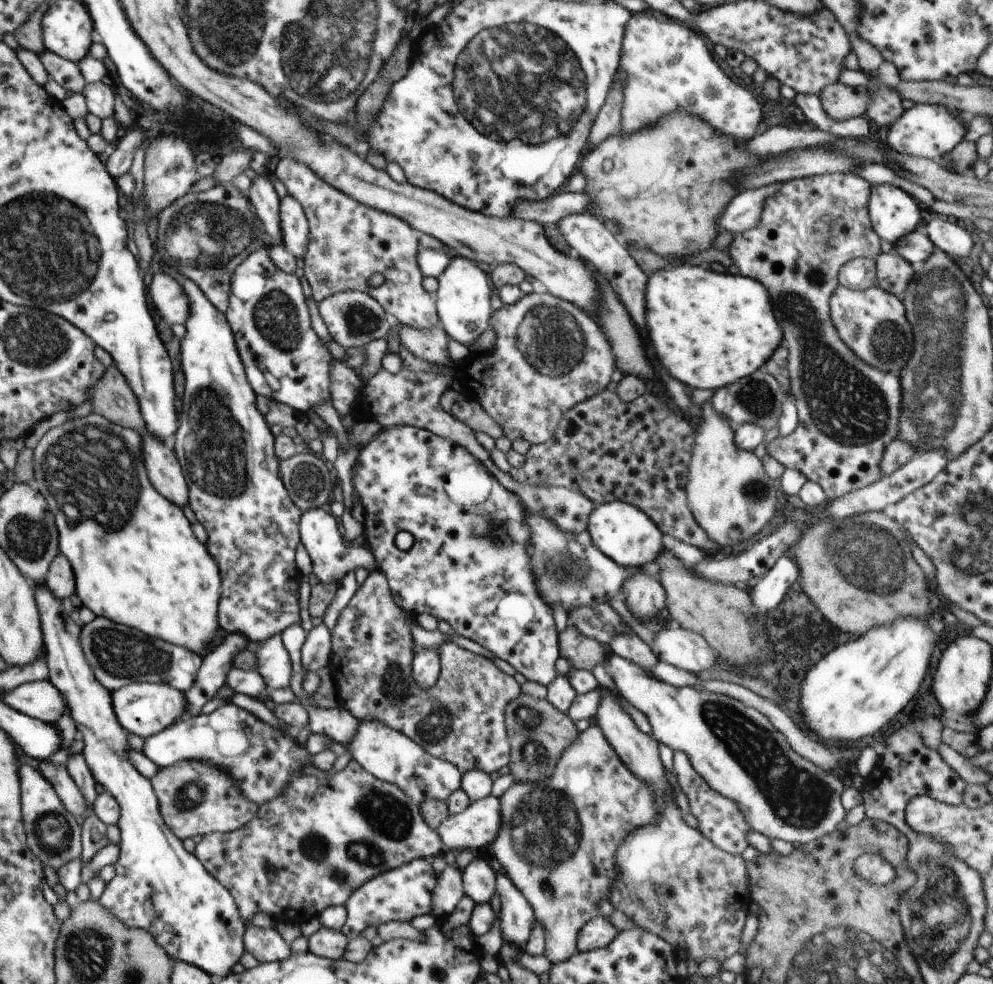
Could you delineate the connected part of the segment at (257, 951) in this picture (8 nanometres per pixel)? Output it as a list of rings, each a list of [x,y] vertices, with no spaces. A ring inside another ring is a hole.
[[[248,926],[247,936],[244,938],[247,951],[259,963],[273,963],[286,960],[292,956],[290,945],[273,928],[258,928]]]

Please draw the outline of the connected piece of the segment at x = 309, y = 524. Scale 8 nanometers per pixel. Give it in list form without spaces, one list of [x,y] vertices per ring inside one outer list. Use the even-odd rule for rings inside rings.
[[[327,507],[310,508],[303,511],[299,522],[301,543],[306,547],[312,562],[313,573],[322,583],[337,583],[348,572],[357,568],[366,568],[372,572],[377,568],[372,551],[363,546],[348,546],[344,542],[342,527],[337,517]]]

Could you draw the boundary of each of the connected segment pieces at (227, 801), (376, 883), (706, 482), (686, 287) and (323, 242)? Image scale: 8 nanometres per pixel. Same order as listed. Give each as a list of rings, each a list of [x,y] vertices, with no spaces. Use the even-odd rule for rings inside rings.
[[[185,760],[174,767],[160,768],[158,774],[149,779],[158,794],[163,820],[181,841],[193,836],[238,831],[259,812],[259,804],[248,800],[224,769],[202,760]]]
[[[416,858],[408,864],[402,864],[396,870],[389,870],[365,882],[348,898],[345,907],[347,919],[341,931],[352,940],[362,934],[368,926],[379,927],[390,921],[411,922],[414,916],[430,914],[432,910],[432,888],[436,886],[437,874],[431,860]]]
[[[711,400],[701,408],[702,414],[694,421],[696,436],[688,467],[687,502],[696,522],[720,550],[760,532],[782,510],[784,498],[764,472],[761,459],[736,446],[736,427],[716,414]]]
[[[688,264],[660,269],[648,278],[645,298],[648,340],[658,362],[692,389],[718,390],[750,376],[783,342],[767,288],[733,270],[718,273]]]
[[[282,158],[275,162],[271,167],[270,174],[284,183],[287,194],[302,204],[306,218],[308,218],[310,236],[308,236],[306,256],[303,258],[304,276],[311,286],[312,297],[317,303],[337,292],[346,292],[347,290],[366,292],[374,300],[377,300],[388,316],[397,323],[406,324],[406,326],[412,326],[418,330],[424,328],[430,330],[430,328],[438,326],[440,322],[435,296],[426,292],[423,287],[424,276],[418,266],[418,252],[421,247],[418,240],[420,234],[408,222],[404,222],[398,216],[388,214],[388,212],[360,204],[354,198],[346,196],[344,192],[340,192],[338,188],[328,184],[326,180],[322,180],[320,176],[316,176],[316,172],[312,172],[306,164],[296,162],[292,158]],[[372,274],[383,274],[383,285],[372,288],[368,284]]]

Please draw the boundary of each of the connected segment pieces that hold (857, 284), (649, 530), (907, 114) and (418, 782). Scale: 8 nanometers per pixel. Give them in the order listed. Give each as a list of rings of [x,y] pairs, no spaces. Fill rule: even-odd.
[[[855,258],[840,267],[838,282],[846,288],[863,291],[876,286],[876,263],[871,258]]]
[[[612,500],[609,503],[596,505],[594,512],[590,514],[587,530],[596,548],[600,548],[616,564],[624,567],[642,567],[646,563],[655,561],[665,549],[663,534],[654,524],[654,520],[638,507],[624,501]]]
[[[915,104],[905,110],[894,124],[890,124],[886,132],[886,144],[900,154],[930,159],[942,165],[944,156],[952,152],[968,133],[968,127],[960,113],[960,110],[950,110],[948,106]]]
[[[362,720],[347,750],[352,754],[352,759],[366,772],[380,780],[395,784],[419,806],[427,800],[446,801],[454,790],[461,788],[462,775],[454,764],[428,754],[408,736],[388,728],[378,720]]]

